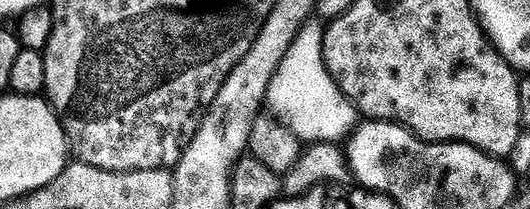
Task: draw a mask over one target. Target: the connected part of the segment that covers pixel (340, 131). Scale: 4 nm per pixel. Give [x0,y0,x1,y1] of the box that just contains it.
[267,28,359,143]

